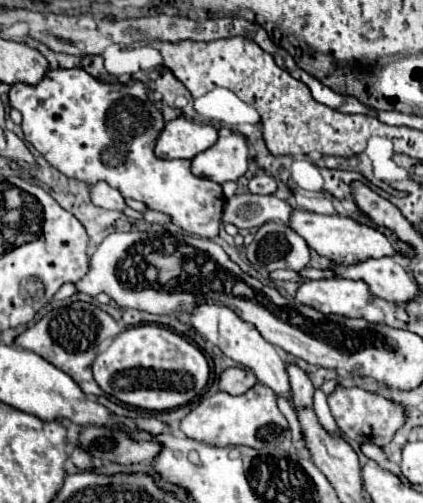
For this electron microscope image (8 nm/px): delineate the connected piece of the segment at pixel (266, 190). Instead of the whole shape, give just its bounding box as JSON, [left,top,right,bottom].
[249,173,277,195]

